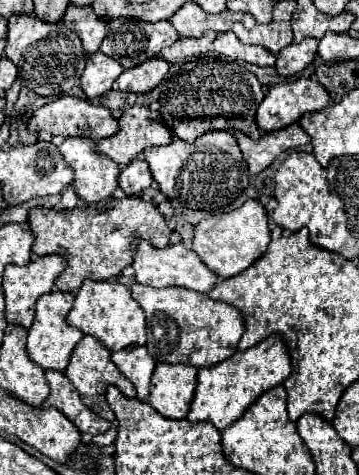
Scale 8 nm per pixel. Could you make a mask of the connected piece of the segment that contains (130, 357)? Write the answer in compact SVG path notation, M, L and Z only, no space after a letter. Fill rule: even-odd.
M127 346L123 350L117 350L113 352L113 362L133 382L137 398L145 402L149 396L151 374L155 370L155 360L149 356L147 346Z

